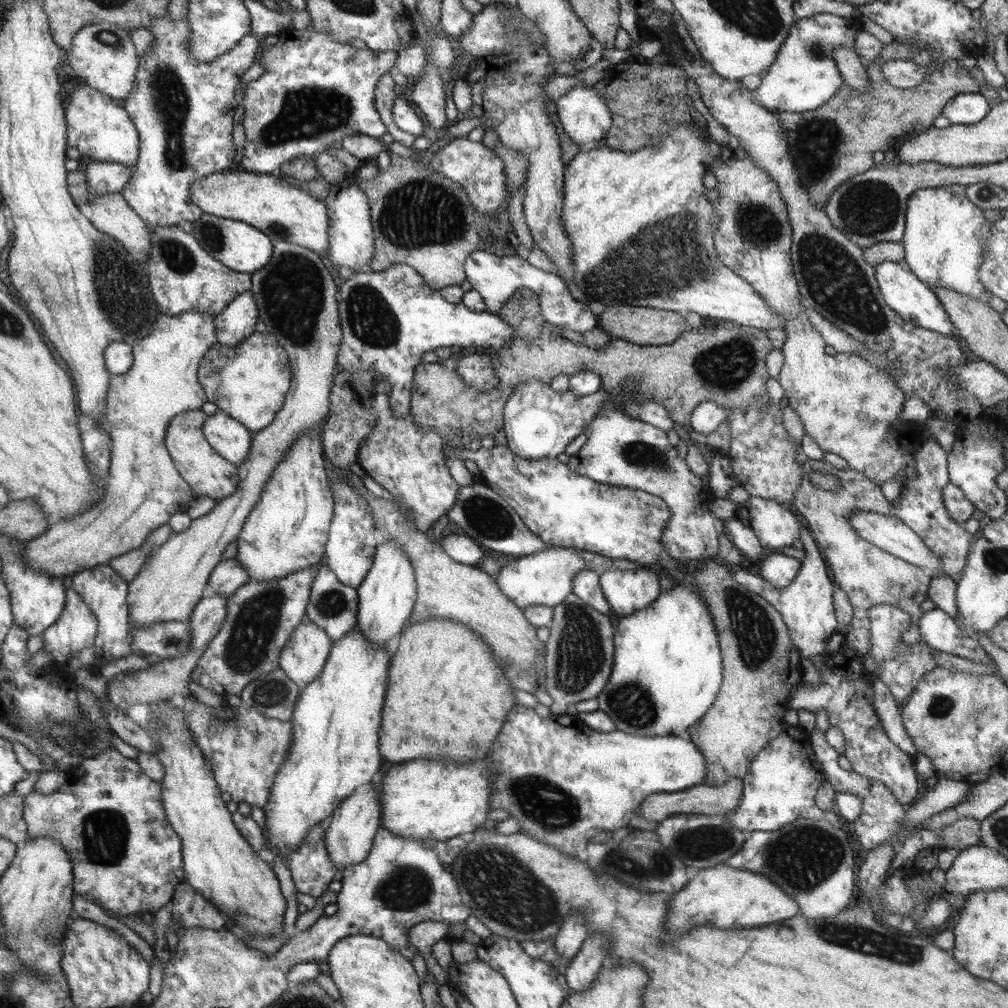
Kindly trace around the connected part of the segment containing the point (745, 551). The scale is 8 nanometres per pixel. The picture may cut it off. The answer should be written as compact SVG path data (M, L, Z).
M737 517L725 520L725 532L748 561L760 561L767 554L756 533Z

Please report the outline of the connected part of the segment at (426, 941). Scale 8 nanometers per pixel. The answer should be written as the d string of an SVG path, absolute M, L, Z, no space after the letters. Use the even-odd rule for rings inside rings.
M426 921L419 923L409 933L410 944L418 949L426 962L427 969L434 976L438 976L438 980L442 980L442 986L449 984L450 977L440 966L434 955L432 955L431 948L442 938L446 938L451 929L456 925L444 922Z

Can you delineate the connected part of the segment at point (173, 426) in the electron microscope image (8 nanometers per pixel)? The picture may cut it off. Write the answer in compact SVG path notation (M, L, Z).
M203 410L182 412L173 419L166 430L165 445L173 457L179 472L190 485L194 493L204 494L208 498L225 499L237 490L240 482L236 464L226 460L205 440L204 424L207 415Z

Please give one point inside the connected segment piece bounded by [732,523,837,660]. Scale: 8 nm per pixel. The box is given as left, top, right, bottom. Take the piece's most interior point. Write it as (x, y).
(806, 606)

